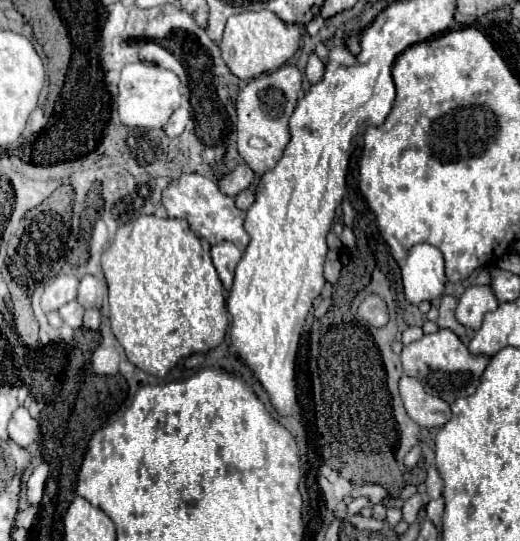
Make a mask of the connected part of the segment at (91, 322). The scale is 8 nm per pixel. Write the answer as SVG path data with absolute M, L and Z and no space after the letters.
M89 309L85 311L85 317L83 317L83 325L87 329L99 329L99 323L101 323L101 315L99 315L99 309Z

